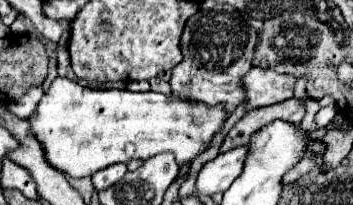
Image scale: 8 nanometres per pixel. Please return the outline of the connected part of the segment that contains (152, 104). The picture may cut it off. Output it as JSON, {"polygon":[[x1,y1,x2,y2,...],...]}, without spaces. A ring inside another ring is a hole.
{"polygon":[[60,76,44,96,38,104,36,118,30,120,32,132,40,140,46,160,72,178,92,176,106,166,118,162,128,164,134,158,144,160,162,152,174,154,179,167,190,164,210,146,212,138,222,132,228,118,224,104,208,106,198,100,156,92,84,88],[44,96,56,100,44,100]]}

